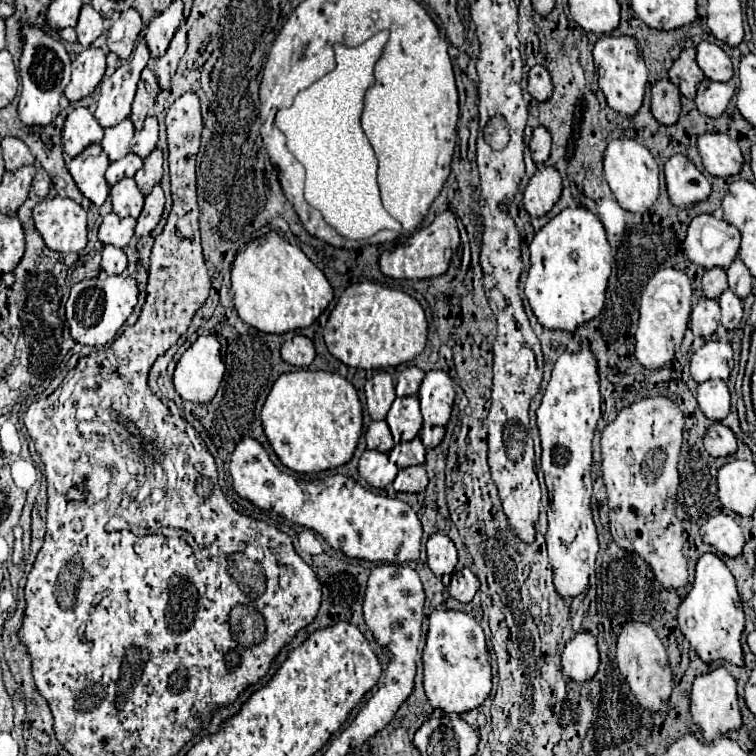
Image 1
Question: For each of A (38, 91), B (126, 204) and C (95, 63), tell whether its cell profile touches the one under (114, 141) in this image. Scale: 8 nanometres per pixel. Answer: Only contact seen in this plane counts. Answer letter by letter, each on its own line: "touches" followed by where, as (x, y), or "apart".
A: apart
B: apart
C: apart

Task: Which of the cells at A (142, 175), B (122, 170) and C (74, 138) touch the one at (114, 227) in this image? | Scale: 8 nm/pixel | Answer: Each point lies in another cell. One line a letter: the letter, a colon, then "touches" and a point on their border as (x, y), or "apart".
A: apart
B: apart
C: apart

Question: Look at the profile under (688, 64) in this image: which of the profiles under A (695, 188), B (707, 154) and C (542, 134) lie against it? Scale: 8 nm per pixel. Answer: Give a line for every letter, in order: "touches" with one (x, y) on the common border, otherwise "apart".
A: apart
B: apart
C: apart

